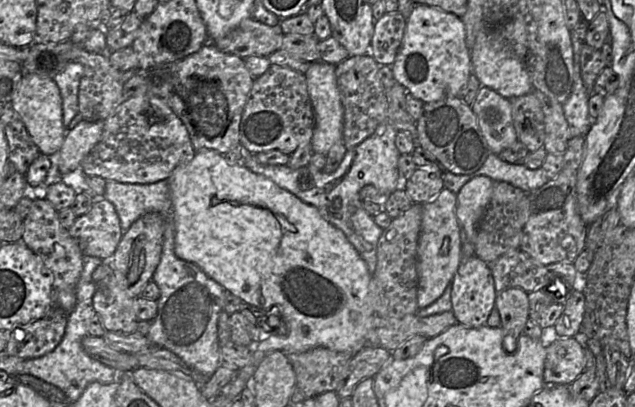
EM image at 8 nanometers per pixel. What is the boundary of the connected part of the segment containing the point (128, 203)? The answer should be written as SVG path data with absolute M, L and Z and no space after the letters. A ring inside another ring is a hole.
M167 179L151 184L131 184L106 180L103 197L115 207L123 233L146 213L159 213L165 222L172 211Z

